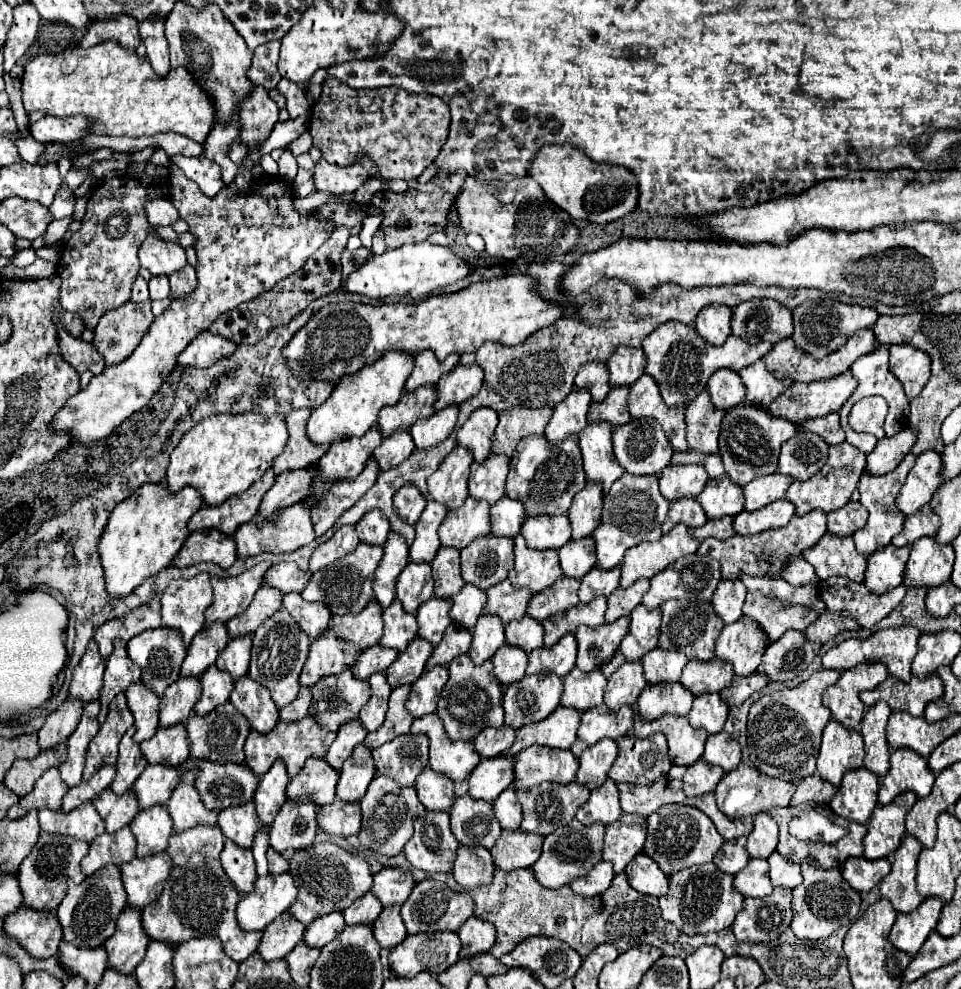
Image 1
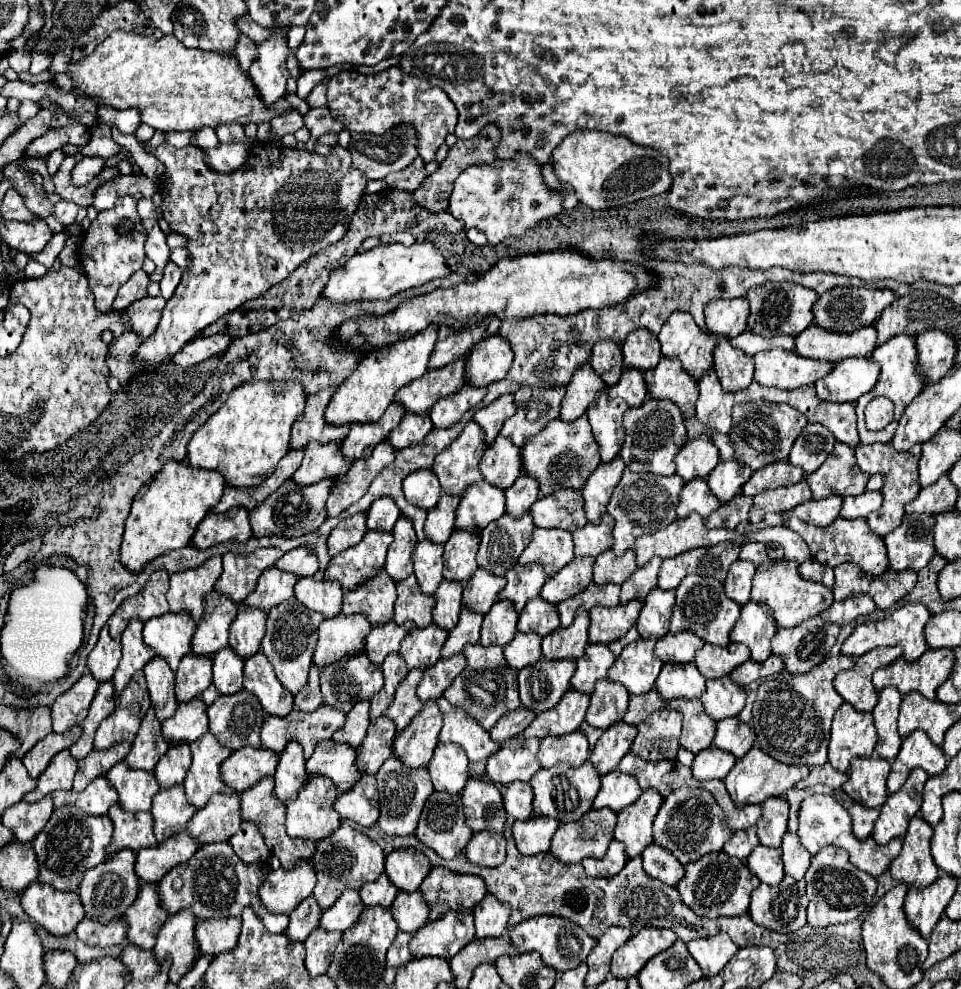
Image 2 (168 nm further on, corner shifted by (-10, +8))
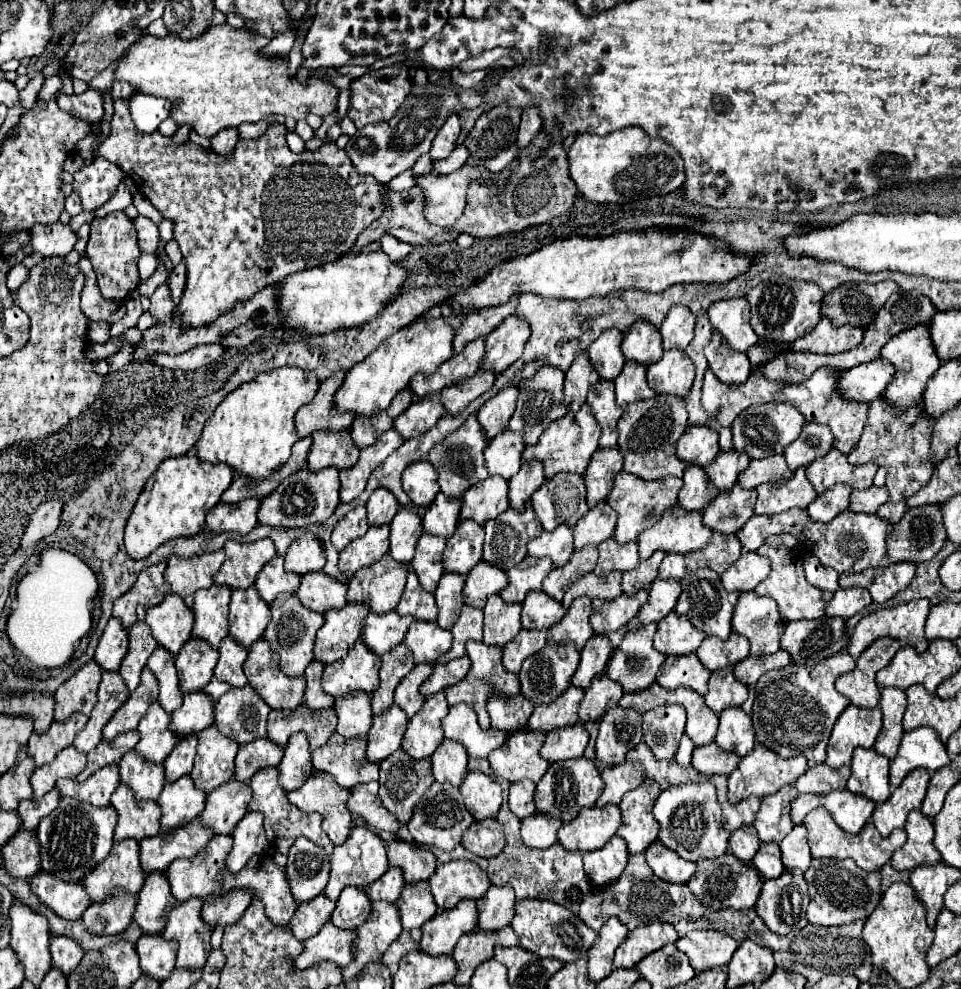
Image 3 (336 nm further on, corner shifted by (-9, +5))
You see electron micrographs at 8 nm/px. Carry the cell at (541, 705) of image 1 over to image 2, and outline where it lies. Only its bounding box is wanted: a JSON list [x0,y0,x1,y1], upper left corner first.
[517,658,575,714]

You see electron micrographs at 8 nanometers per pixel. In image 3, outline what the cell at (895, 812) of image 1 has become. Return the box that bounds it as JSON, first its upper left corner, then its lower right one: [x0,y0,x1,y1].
[872,769,930,837]

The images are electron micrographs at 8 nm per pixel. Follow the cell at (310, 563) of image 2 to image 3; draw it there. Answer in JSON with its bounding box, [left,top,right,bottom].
[284,531,326,575]

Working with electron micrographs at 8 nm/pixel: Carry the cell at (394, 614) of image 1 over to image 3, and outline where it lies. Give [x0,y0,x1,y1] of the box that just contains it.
[396,571,438,621]

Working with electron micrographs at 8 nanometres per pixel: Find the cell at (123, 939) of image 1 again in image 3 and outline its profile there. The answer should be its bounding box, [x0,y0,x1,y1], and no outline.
[134,873,176,935]

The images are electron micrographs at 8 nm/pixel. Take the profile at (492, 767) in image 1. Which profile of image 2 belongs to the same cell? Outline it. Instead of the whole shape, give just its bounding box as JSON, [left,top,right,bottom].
[485,738,541,784]

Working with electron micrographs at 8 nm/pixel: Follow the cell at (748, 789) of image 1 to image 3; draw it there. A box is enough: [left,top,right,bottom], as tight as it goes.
[728,741,806,803]

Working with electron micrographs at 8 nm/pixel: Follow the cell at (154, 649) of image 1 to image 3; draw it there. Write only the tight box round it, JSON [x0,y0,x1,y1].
[146,593,194,655]

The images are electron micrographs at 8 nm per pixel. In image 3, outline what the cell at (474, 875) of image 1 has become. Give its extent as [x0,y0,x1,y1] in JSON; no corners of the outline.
[462,819,504,857]

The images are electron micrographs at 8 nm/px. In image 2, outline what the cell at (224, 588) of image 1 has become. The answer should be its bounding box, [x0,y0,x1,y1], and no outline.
[215,548,283,604]

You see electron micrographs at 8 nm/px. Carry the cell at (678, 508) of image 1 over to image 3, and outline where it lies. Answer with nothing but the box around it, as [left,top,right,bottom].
[678,465,718,511]

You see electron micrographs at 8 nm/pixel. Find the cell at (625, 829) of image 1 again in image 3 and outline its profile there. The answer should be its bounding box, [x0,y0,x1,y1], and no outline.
[616,779,660,855]

